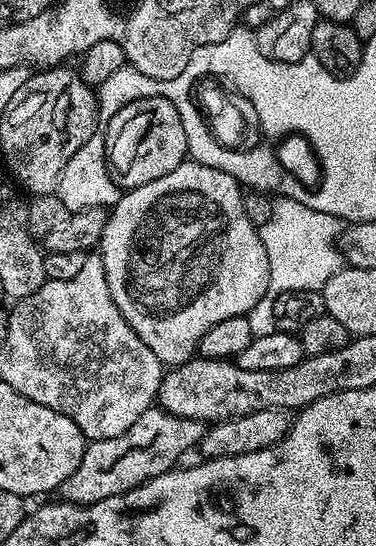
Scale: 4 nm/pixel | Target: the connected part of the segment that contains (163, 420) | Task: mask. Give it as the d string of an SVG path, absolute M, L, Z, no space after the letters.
M154 408L143 412L123 436L111 436L111 440L99 440L89 442L83 452L83 460L79 460L79 468L67 476L67 480L61 486L59 494L66 502L74 502L77 506L90 506L99 500L107 500L111 496L119 496L155 476L163 476L168 470L174 469L177 462L189 449L196 447L203 440L207 426L206 423L196 422L183 416L168 414L165 410Z

